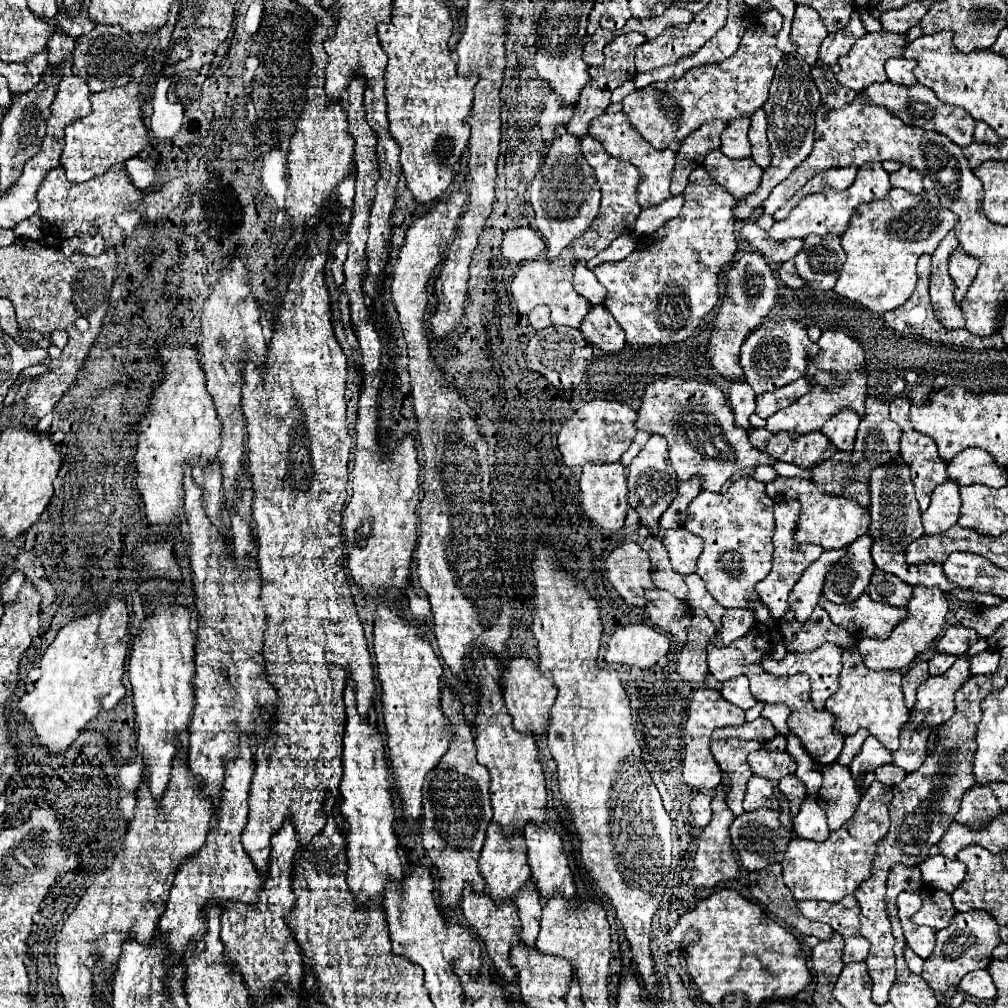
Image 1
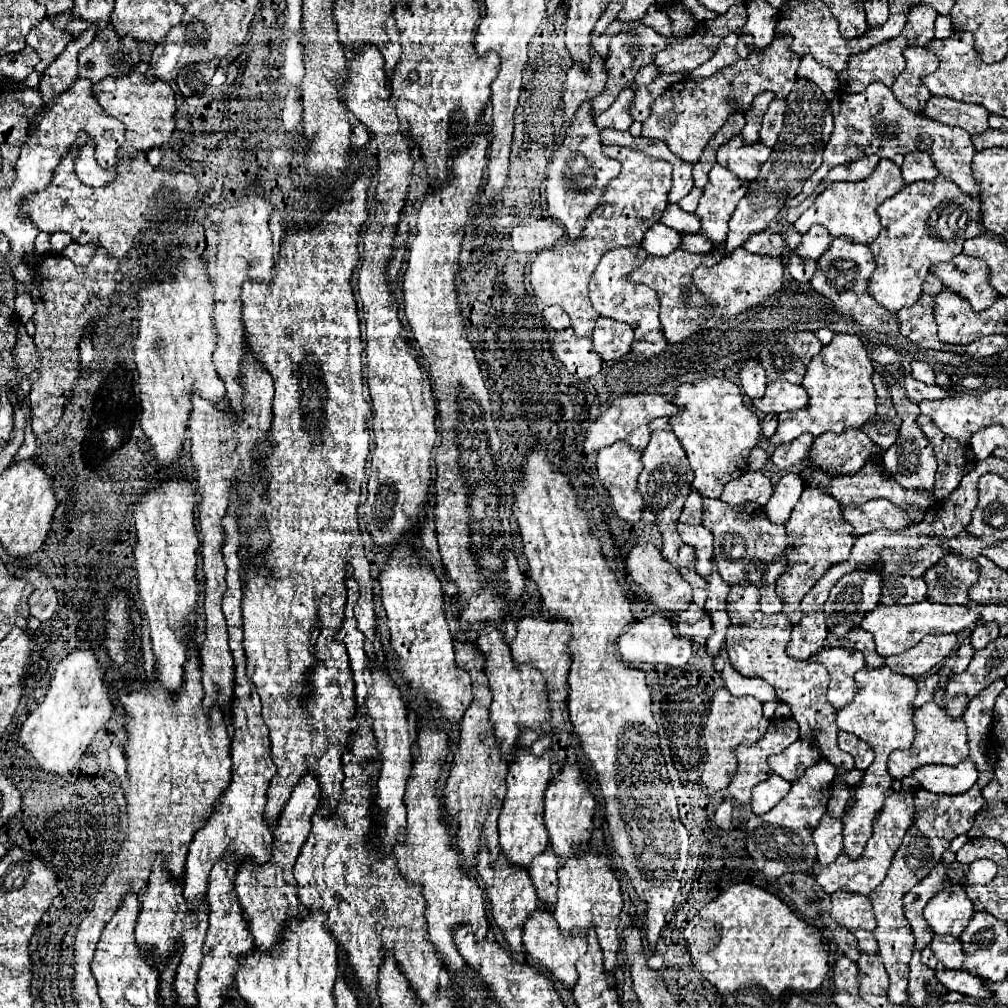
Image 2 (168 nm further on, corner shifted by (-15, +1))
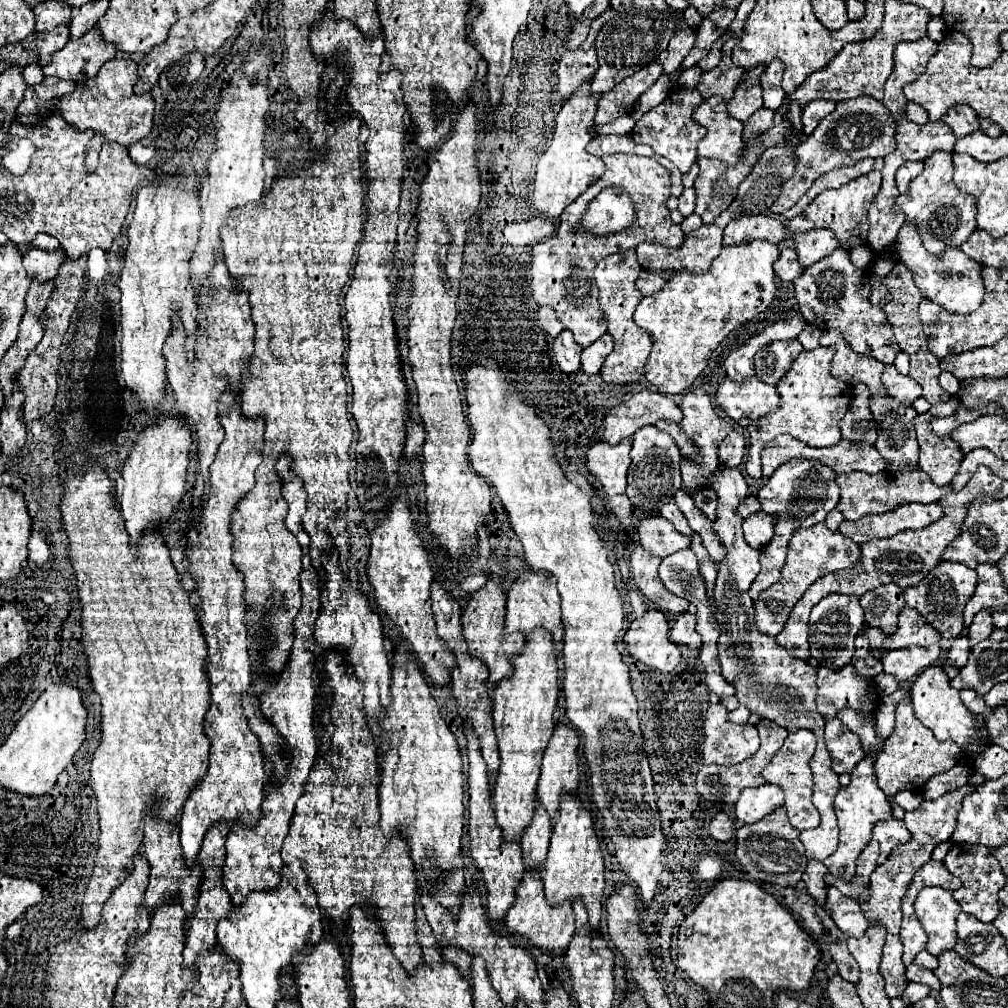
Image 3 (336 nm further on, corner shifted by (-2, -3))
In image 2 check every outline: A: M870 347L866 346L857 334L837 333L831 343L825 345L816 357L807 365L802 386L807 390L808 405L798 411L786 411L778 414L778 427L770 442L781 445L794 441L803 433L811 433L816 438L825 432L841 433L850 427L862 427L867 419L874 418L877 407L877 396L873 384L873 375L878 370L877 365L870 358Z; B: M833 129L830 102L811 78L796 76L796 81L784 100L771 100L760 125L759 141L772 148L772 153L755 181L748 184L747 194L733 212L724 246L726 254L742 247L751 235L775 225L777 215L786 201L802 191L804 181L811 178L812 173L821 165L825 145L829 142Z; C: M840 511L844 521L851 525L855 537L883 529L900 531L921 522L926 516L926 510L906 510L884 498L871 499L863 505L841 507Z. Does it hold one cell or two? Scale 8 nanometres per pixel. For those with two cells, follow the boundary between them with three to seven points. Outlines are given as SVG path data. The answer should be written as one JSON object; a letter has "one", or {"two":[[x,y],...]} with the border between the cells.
{"A":"one","B":{"two":[[784,99],[785,111],[783,121],[778,132],[777,141],[772,148]]},"C":"one"}

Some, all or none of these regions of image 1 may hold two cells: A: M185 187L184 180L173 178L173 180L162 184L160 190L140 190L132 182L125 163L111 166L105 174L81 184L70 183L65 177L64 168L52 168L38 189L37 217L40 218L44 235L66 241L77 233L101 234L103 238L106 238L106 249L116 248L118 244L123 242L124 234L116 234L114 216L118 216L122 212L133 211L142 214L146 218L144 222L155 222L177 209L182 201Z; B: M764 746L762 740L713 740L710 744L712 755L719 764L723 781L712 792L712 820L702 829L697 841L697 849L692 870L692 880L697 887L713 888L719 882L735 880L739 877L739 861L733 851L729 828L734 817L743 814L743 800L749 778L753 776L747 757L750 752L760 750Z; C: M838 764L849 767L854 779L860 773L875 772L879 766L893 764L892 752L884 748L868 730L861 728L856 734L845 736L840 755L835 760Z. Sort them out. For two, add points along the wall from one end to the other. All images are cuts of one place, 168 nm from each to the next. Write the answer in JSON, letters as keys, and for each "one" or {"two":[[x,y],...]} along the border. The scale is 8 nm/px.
{"A":"one","B":{"two":[[722,781],[724,784],[725,805],[734,816]]},"C":{"two":[[868,734],[859,750],[849,766]]}}

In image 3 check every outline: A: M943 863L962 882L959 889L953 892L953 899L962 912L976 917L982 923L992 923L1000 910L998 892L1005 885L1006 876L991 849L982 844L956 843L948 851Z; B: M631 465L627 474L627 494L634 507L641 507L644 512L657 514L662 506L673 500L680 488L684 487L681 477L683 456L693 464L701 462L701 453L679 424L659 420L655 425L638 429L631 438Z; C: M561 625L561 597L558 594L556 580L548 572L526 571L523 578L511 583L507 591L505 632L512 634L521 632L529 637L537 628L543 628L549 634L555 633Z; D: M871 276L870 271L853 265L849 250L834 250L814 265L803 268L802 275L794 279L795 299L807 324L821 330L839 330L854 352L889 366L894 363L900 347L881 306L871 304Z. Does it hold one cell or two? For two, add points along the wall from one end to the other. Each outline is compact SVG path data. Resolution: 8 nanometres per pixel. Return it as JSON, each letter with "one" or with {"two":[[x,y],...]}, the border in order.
{"A":"one","B":{"two":[[655,425],[657,428],[665,430],[672,437],[684,455]]},"C":"one","D":"one"}

